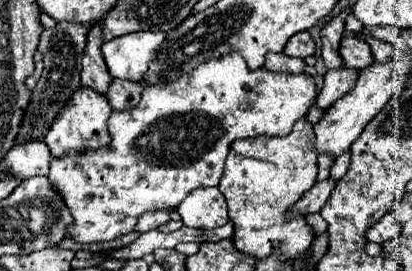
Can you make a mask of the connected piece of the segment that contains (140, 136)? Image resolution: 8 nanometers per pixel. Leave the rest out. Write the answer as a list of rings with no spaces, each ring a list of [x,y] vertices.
[[[232,52],[232,54],[226,54],[222,58],[216,58],[216,60],[208,60],[204,64],[200,64],[198,68],[194,68],[190,74],[184,74],[176,80],[172,80],[174,84],[156,84],[156,86],[146,86],[144,92],[142,92],[140,104],[136,104],[136,108],[130,108],[126,112],[112,112],[110,118],[108,118],[108,130],[110,130],[110,146],[106,148],[98,148],[98,150],[72,150],[72,152],[66,152],[64,156],[58,156],[58,158],[52,158],[50,162],[50,174],[48,174],[48,180],[52,184],[52,188],[56,188],[56,192],[60,192],[64,204],[68,206],[74,222],[68,226],[68,238],[74,240],[74,242],[80,242],[80,244],[90,244],[90,242],[112,242],[116,240],[118,236],[124,236],[128,232],[132,232],[138,224],[138,218],[144,214],[144,212],[150,212],[150,210],[160,210],[160,208],[176,208],[194,188],[202,188],[202,186],[216,186],[222,178],[222,168],[224,168],[224,160],[228,156],[228,150],[230,150],[230,144],[234,140],[240,140],[240,138],[252,138],[252,136],[260,136],[260,134],[268,134],[268,136],[286,136],[294,122],[302,116],[306,116],[308,108],[312,106],[312,102],[316,100],[316,86],[314,86],[314,80],[308,76],[308,74],[296,74],[296,76],[288,76],[288,74],[276,74],[276,72],[270,72],[266,68],[260,68],[260,70],[248,70],[246,62],[240,58],[240,54]]]

